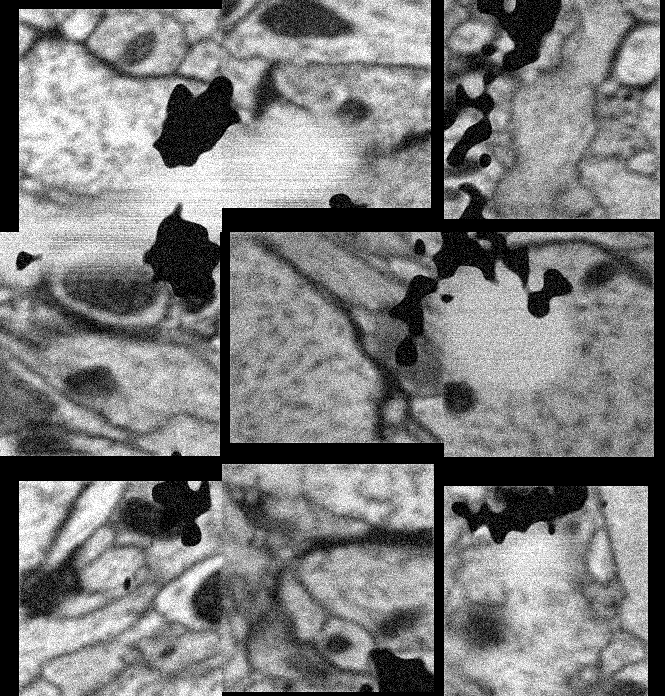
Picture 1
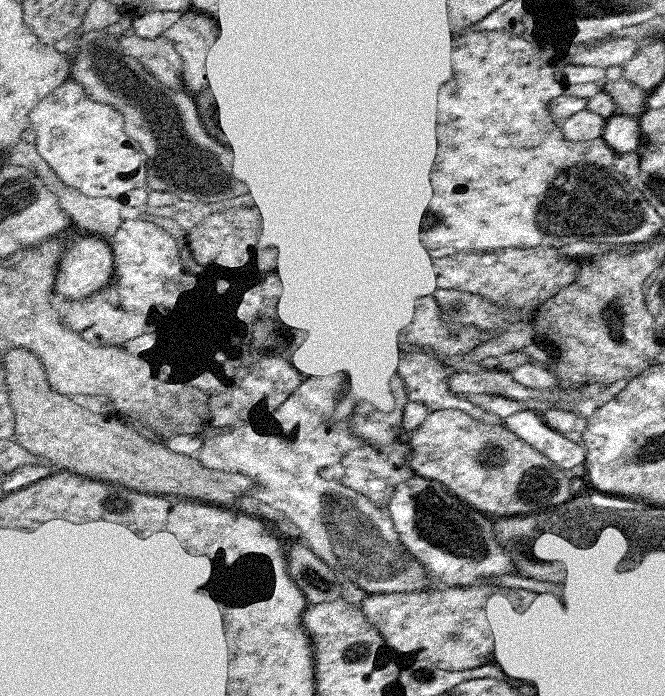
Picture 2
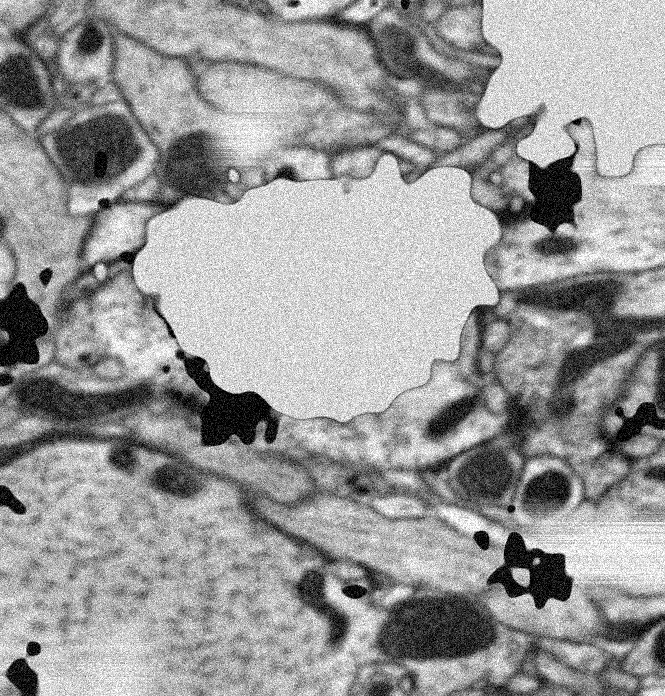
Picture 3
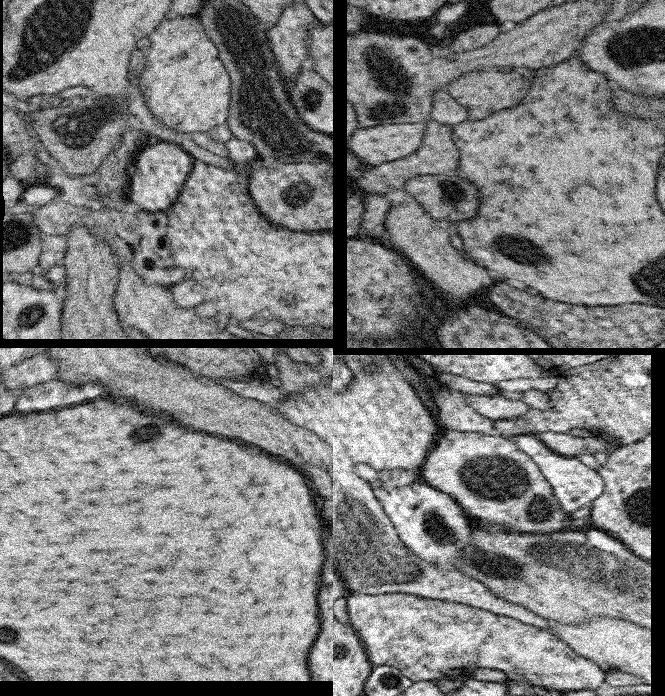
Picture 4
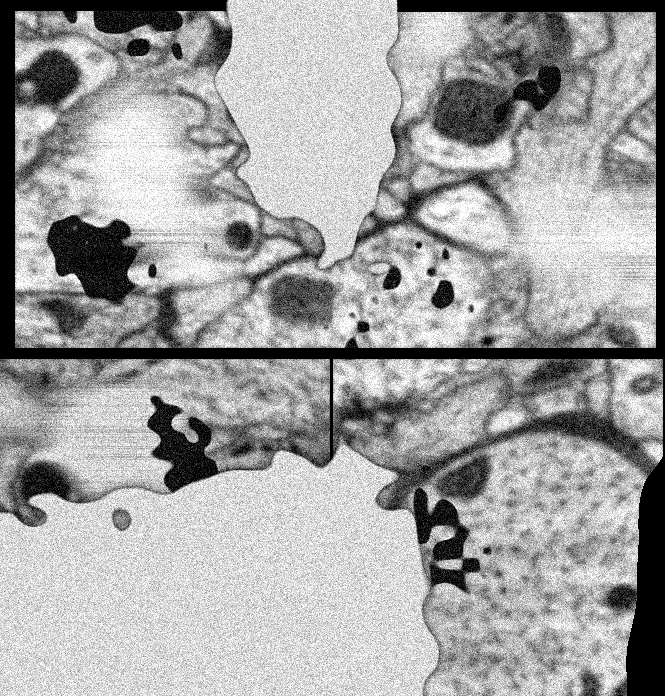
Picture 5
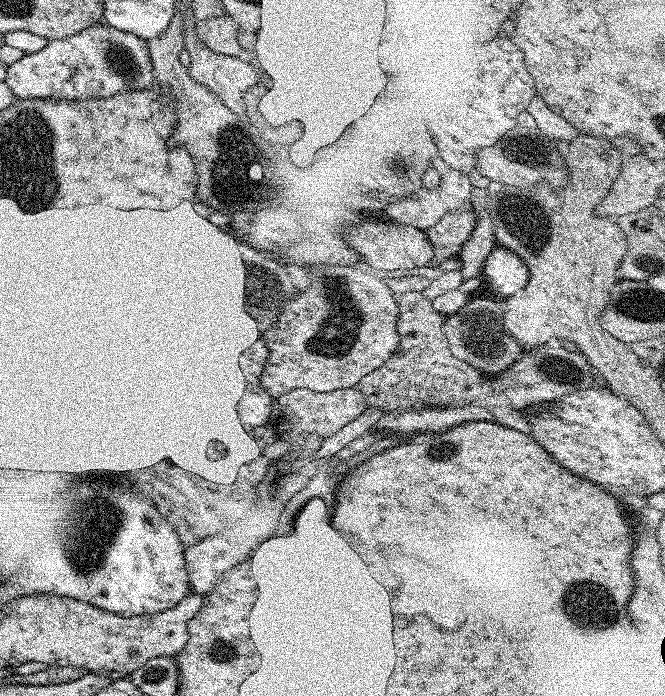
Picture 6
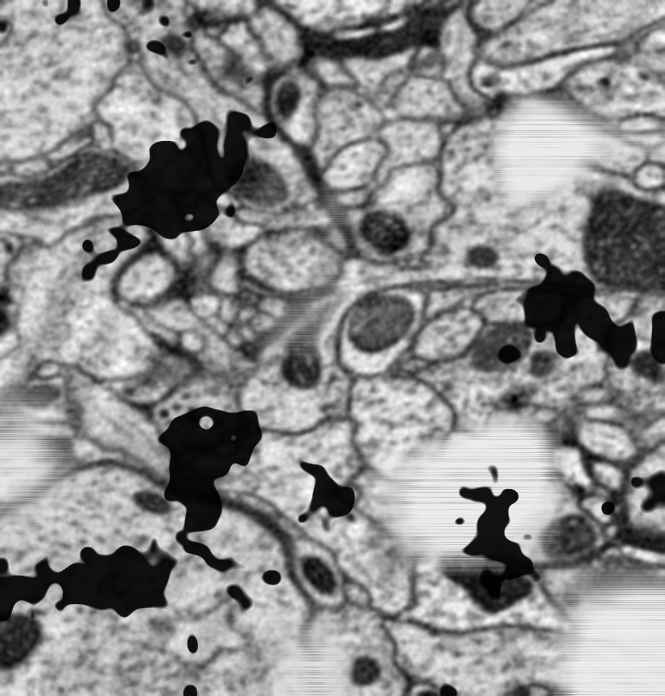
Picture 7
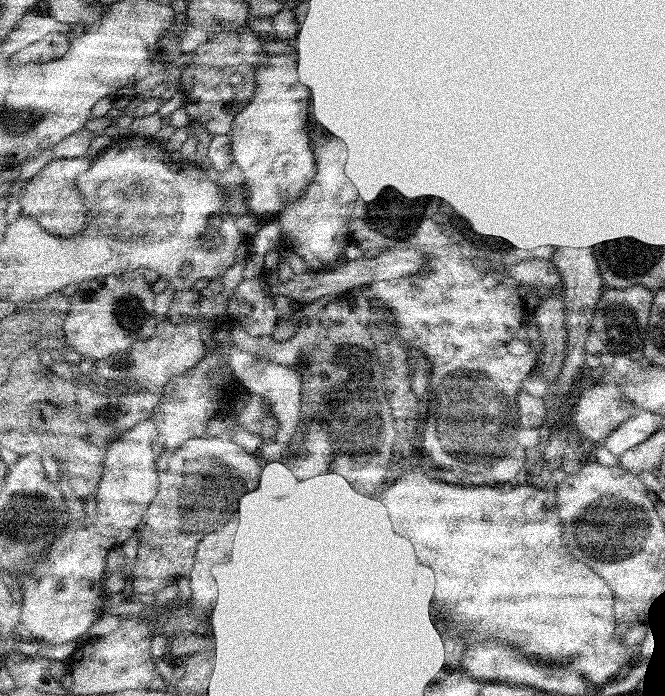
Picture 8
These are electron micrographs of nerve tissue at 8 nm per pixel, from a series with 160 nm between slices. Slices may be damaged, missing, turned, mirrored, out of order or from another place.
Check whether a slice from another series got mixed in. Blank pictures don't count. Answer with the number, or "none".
8

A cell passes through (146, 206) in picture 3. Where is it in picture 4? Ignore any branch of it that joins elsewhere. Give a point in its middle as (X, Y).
(160, 172)

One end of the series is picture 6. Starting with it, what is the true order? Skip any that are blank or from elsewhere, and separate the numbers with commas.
6, 7, 2, 4, 1, 5, 3

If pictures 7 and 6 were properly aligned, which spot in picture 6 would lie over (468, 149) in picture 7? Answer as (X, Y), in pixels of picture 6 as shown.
(169, 86)

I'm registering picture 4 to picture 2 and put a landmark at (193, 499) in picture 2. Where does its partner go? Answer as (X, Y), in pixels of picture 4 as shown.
(240, 438)

